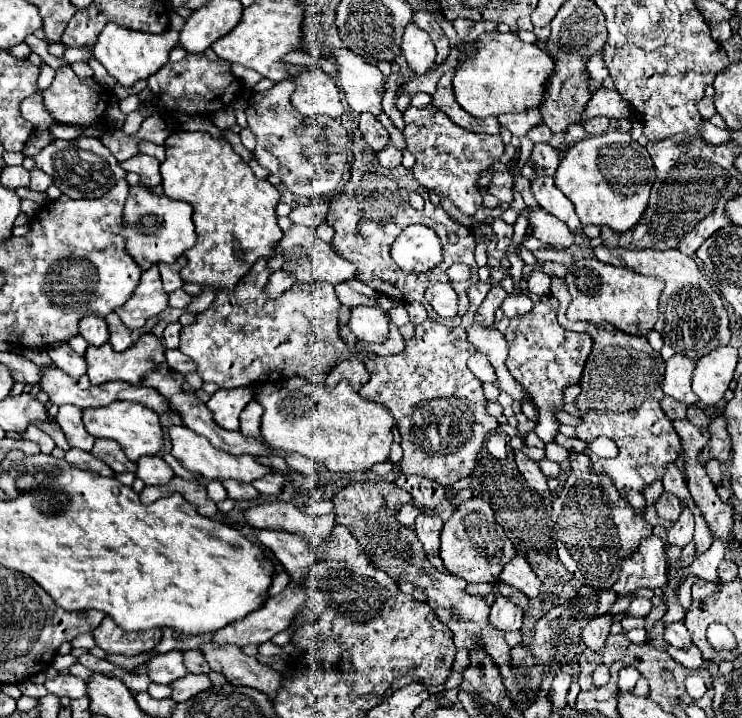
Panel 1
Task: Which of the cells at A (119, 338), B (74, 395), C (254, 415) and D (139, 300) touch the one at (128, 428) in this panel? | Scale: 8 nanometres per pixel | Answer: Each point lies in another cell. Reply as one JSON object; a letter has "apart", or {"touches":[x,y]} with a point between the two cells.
{"A":"apart","B":{"touches":[122,399]},"C":"apart","D":"apart"}

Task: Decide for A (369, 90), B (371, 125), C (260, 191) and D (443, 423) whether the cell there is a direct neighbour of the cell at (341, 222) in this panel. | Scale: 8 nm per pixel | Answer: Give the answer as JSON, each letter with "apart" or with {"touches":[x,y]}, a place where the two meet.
{"A":"apart","B":{"touches":[368,144]},"C":"apart","D":{"touches":[462,314]}}

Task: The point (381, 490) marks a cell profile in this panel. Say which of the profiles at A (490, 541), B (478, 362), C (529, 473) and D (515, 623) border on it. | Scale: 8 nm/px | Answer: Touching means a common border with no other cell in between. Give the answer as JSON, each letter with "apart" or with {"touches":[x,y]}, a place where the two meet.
{"A":{"touches":[458,576]},"B":"apart","C":"apart","D":{"touches":[493,625]}}

